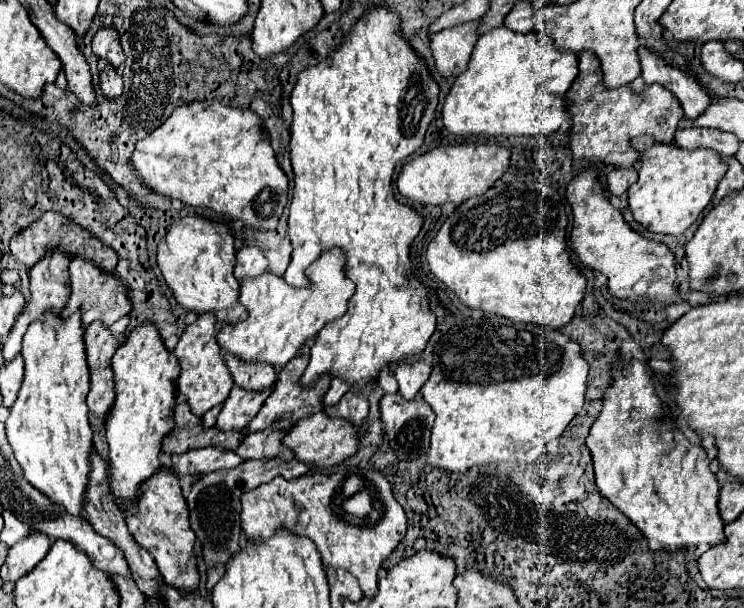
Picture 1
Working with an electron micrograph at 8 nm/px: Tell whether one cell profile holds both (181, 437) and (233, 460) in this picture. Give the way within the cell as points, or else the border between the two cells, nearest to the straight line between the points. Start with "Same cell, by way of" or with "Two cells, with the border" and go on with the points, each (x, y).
Two cells, with the border (172, 455), (182, 455), (188, 452), (188, 450), (205, 448), (206, 446), (217, 446), (225, 448), (226, 450), (236, 451)

